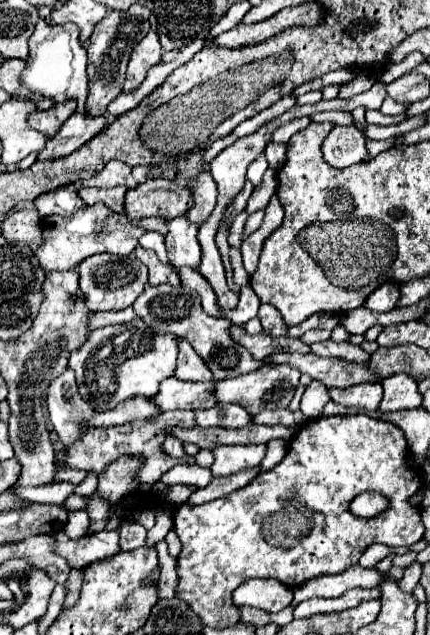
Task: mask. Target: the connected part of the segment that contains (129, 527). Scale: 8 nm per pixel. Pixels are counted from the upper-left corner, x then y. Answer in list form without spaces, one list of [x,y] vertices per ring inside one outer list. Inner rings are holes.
[[[121,523],[119,527],[119,547],[121,551],[133,551],[145,545],[147,529],[139,523]]]

